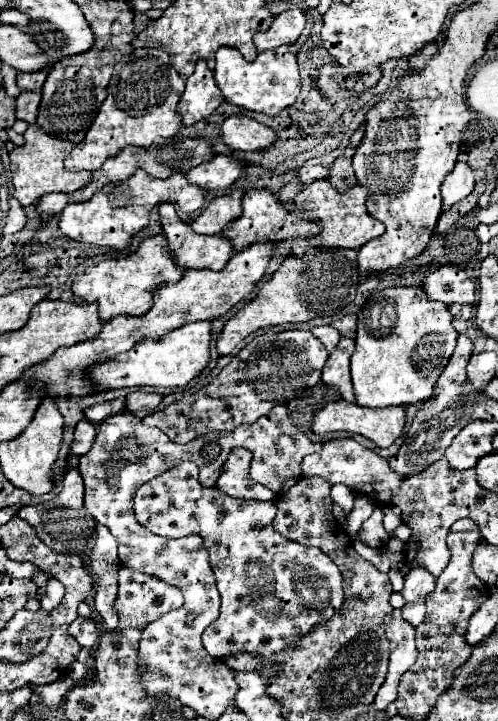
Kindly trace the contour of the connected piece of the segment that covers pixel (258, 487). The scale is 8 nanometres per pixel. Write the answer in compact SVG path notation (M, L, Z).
M234 448L224 464L220 476L220 490L240 500L274 500L274 492L250 478L252 452L246 448Z

